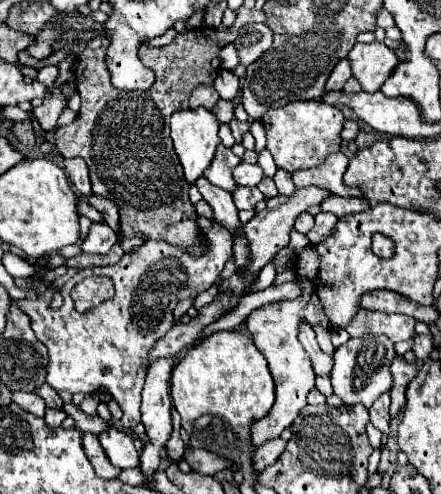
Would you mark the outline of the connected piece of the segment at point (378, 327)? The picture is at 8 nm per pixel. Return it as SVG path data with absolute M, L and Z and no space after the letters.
M361 309L361 313L357 313L357 319L353 319L347 325L347 333L351 337L361 337L365 333L383 333L393 343L399 343L413 335L413 327L415 327L415 319L409 315Z

